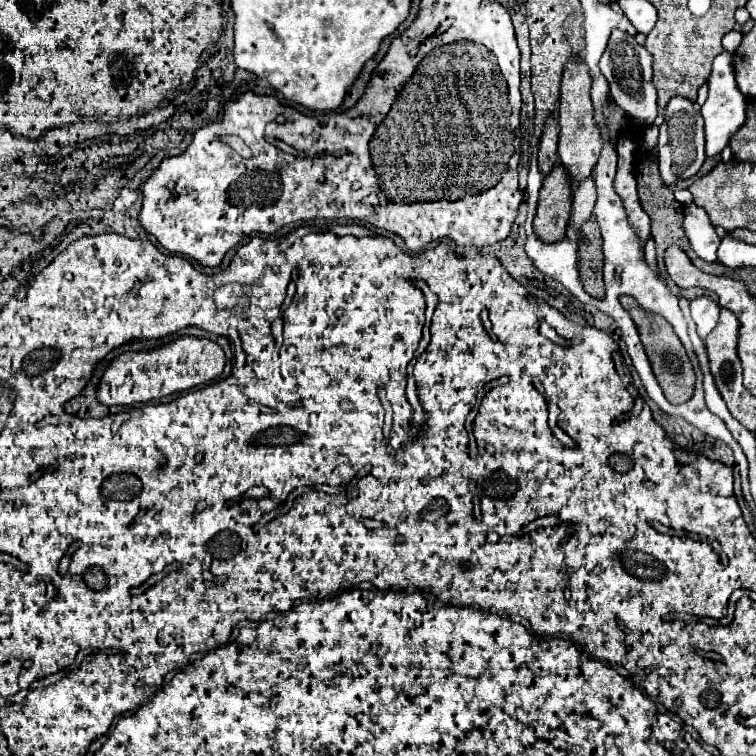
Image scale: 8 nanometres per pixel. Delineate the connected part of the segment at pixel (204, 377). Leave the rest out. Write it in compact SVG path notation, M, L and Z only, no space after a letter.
M181 335L175 341L151 351L125 351L117 355L103 371L97 387L97 401L103 405L133 405L161 399L177 391L185 391L219 377L225 367L223 349L207 339Z

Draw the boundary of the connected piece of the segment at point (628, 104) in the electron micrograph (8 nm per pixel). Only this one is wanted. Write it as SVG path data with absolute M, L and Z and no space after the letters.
M615 29L609 37L607 49L599 61L601 73L605 75L605 79L609 81L611 87L611 97L613 101L629 115L633 117L637 123L641 125L651 125L653 119L659 115L659 107L657 107L657 91L651 83L651 65L653 65L653 57L651 53L639 45L635 41L635 37L631 37L625 31Z

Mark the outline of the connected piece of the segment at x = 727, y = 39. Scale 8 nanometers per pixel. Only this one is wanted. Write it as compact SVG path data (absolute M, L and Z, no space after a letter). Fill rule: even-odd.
M729 31L725 37L723 37L723 49L727 51L727 53L735 53L735 49L739 47L739 43L741 43L741 33L739 31Z

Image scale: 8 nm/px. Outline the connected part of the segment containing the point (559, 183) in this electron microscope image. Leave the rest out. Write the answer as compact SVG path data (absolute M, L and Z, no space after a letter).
M557 165L543 181L539 191L537 215L533 231L545 243L557 243L565 237L571 211L571 183L561 165Z

